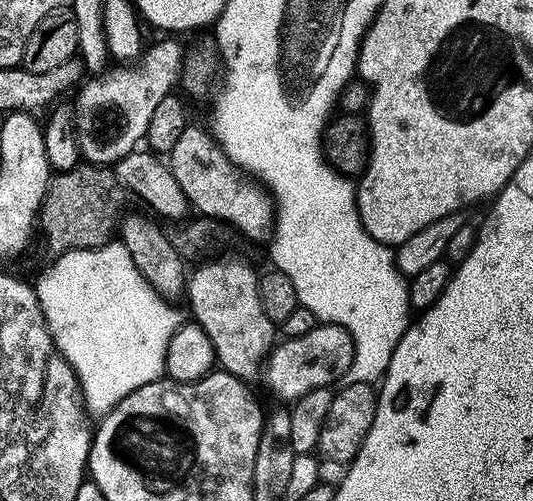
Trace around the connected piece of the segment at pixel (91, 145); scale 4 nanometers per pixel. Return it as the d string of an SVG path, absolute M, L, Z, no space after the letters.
M165 37L154 47L146 46L135 65L117 65L98 74L88 83L80 84L77 108L72 108L77 144L81 158L87 163L116 165L127 153L138 150L148 136L151 116L159 101L178 86L181 64L185 62L186 48L176 43L176 38Z

